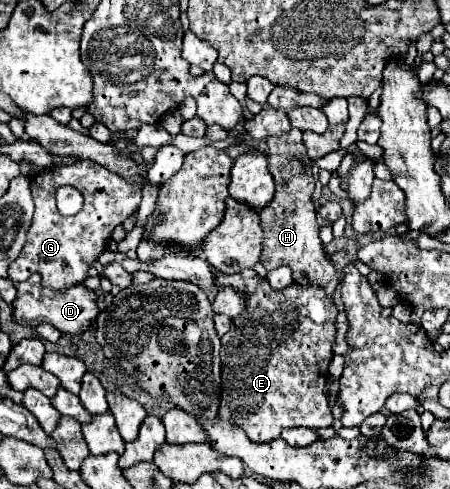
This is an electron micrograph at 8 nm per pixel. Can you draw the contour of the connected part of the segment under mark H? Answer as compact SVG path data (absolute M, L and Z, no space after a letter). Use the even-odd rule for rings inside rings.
M290 131L288 139L284 137L268 137L268 169L276 181L274 199L264 207L260 215L260 225L264 229L264 243L260 253L260 263L270 271L280 265L288 265L292 269L294 283L322 287L328 297L334 295L338 285L338 275L334 263L328 259L324 245L318 237L320 225L316 219L316 207L312 201L314 177L312 177L312 159L306 155L306 147L302 147L302 133ZM298 133L298 139L296 139ZM300 145L300 147L294 147Z

